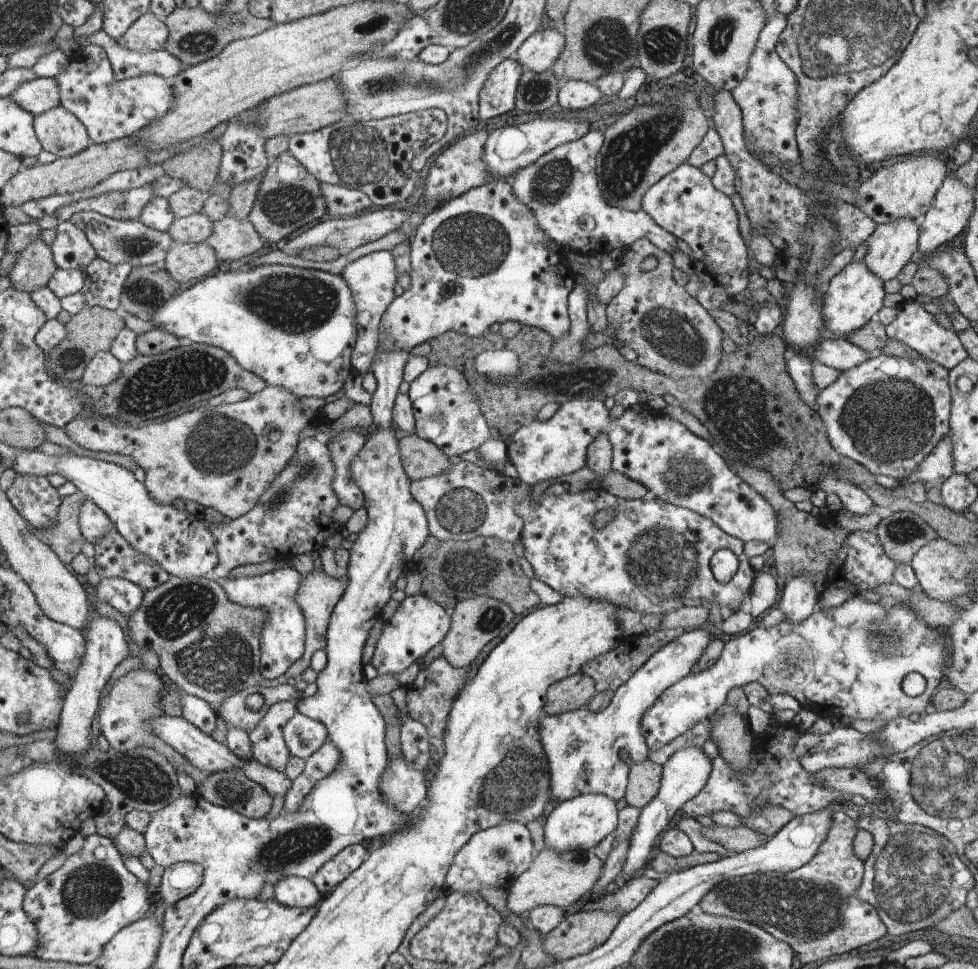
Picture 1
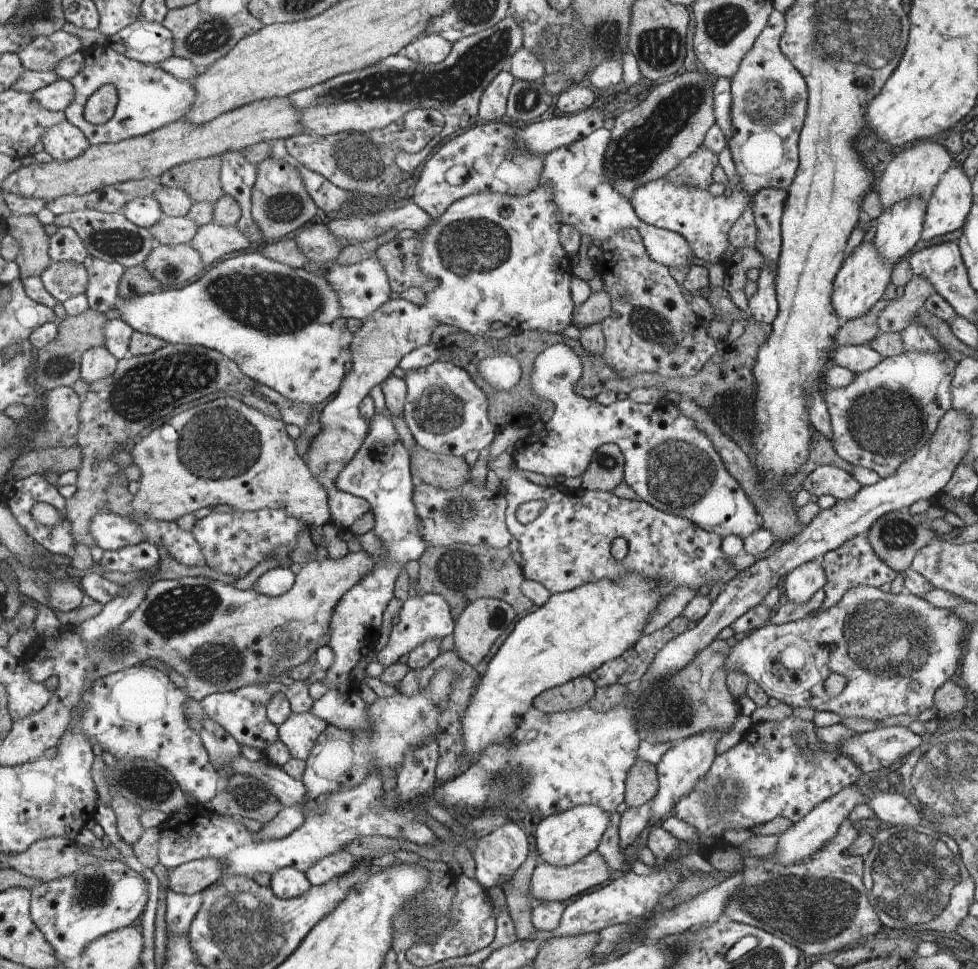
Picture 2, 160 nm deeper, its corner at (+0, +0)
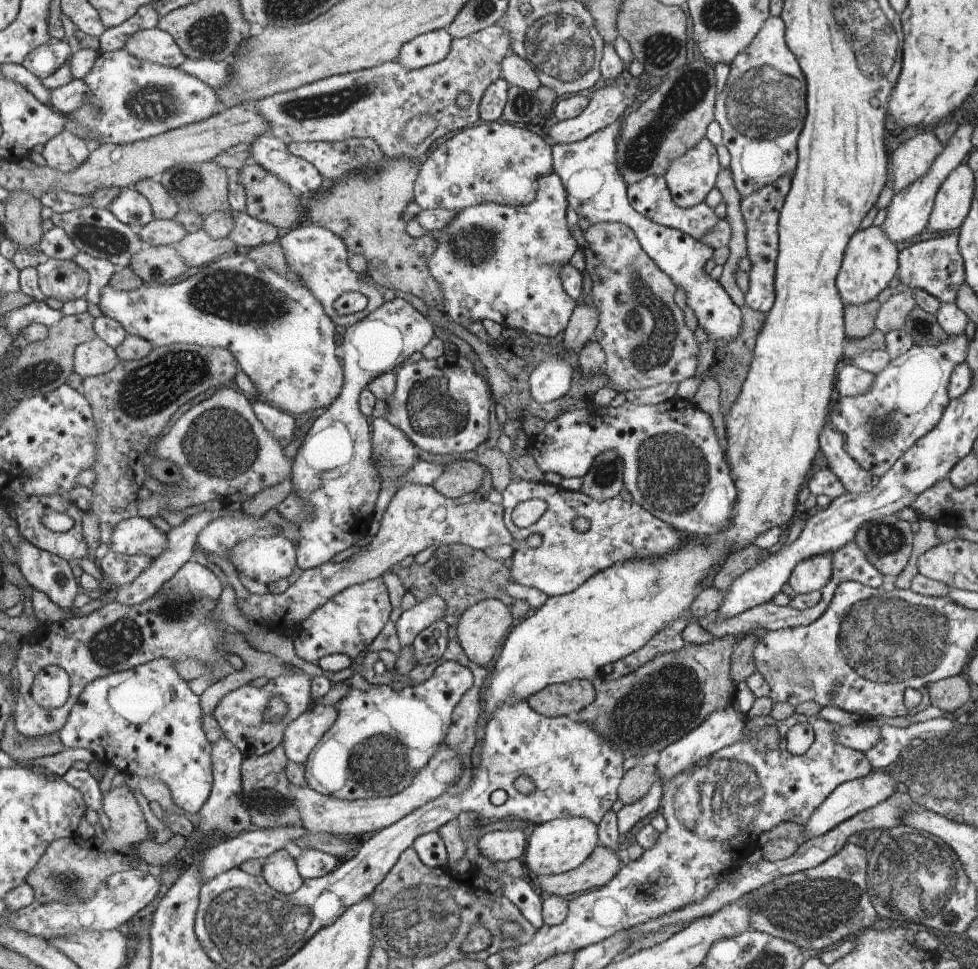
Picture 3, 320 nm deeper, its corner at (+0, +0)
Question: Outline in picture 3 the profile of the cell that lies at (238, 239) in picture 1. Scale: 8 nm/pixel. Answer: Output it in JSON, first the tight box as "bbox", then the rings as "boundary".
{"bbox":[174,229,236,269],"boundary":[[[201,229],[188,233],[174,248],[190,268],[195,266],[198,269],[235,252],[236,242],[232,242],[229,237],[214,240],[208,236],[208,232]]]}

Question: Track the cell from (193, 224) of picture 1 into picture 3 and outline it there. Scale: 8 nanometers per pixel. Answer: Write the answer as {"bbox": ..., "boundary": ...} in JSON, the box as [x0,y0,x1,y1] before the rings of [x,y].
{"bbox":[138,219,187,246],"boundary":[[[153,219],[147,226],[138,229],[138,236],[145,246],[176,246],[187,235],[186,228],[174,220]]]}

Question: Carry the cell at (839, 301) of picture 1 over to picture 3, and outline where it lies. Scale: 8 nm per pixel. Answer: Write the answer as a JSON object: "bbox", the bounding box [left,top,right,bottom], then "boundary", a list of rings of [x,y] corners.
{"bbox":[835,226,899,306],"boundary":[[[878,226],[858,229],[843,255],[835,284],[844,306],[858,306],[873,301],[886,288],[899,271],[899,251],[884,230]]]}

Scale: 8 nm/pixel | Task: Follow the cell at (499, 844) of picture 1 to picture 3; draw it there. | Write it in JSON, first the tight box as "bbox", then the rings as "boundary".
{"bbox":[480,829,527,862],"boundary":[[[522,829],[500,830],[480,837],[480,853],[494,862],[520,860],[527,852],[526,834]]]}

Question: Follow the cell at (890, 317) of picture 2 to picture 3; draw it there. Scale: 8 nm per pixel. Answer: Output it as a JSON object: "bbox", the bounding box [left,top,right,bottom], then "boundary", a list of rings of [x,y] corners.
{"bbox":[875,286,916,335],"boundary":[[[910,286],[905,292],[895,292],[884,304],[881,304],[875,320],[875,328],[884,335],[894,330],[902,331],[908,314],[916,306],[916,298]]]}

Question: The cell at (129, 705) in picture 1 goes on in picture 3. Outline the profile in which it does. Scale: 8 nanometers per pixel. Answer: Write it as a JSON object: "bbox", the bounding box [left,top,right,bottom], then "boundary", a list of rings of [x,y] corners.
{"bbox":[59,658,214,813],"boundary":[[[168,658],[152,660],[136,669],[116,672],[98,678],[80,694],[71,710],[67,725],[59,731],[60,740],[68,749],[88,749],[95,759],[107,767],[114,766],[124,775],[158,778],[168,784],[176,806],[188,813],[199,813],[214,788],[212,745],[203,730],[203,712],[200,698],[174,670]]]}

